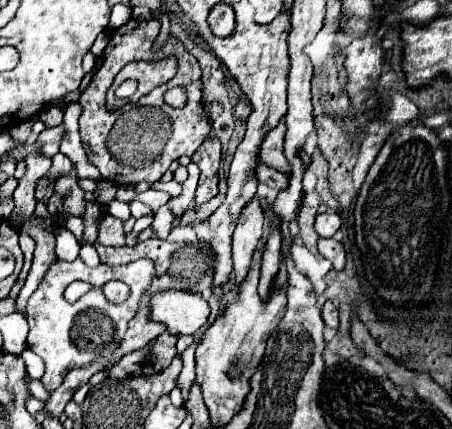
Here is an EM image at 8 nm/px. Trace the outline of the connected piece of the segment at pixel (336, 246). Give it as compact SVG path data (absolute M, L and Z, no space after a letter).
M320 239L320 241L318 241L318 251L320 251L322 257L326 257L326 259L332 261L332 265L334 265L336 271L344 269L346 253L344 253L342 243L338 243L338 241L334 241L334 239Z

